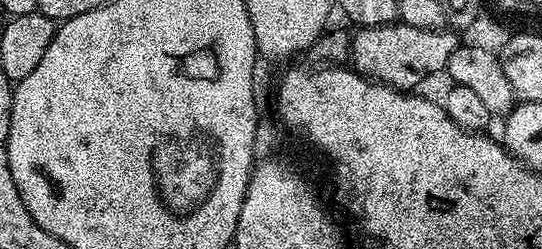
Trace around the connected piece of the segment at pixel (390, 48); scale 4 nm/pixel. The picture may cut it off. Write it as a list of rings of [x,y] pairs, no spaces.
[[[399,23],[365,25],[352,33],[350,65],[357,73],[361,73],[362,76],[371,80],[379,81],[381,85],[391,85],[394,89],[412,91],[420,87],[416,85],[422,84],[431,73],[443,74],[447,70],[450,55],[454,55],[454,51],[462,43],[461,38],[455,36],[459,37],[448,27],[423,29],[422,27],[410,27]]]

